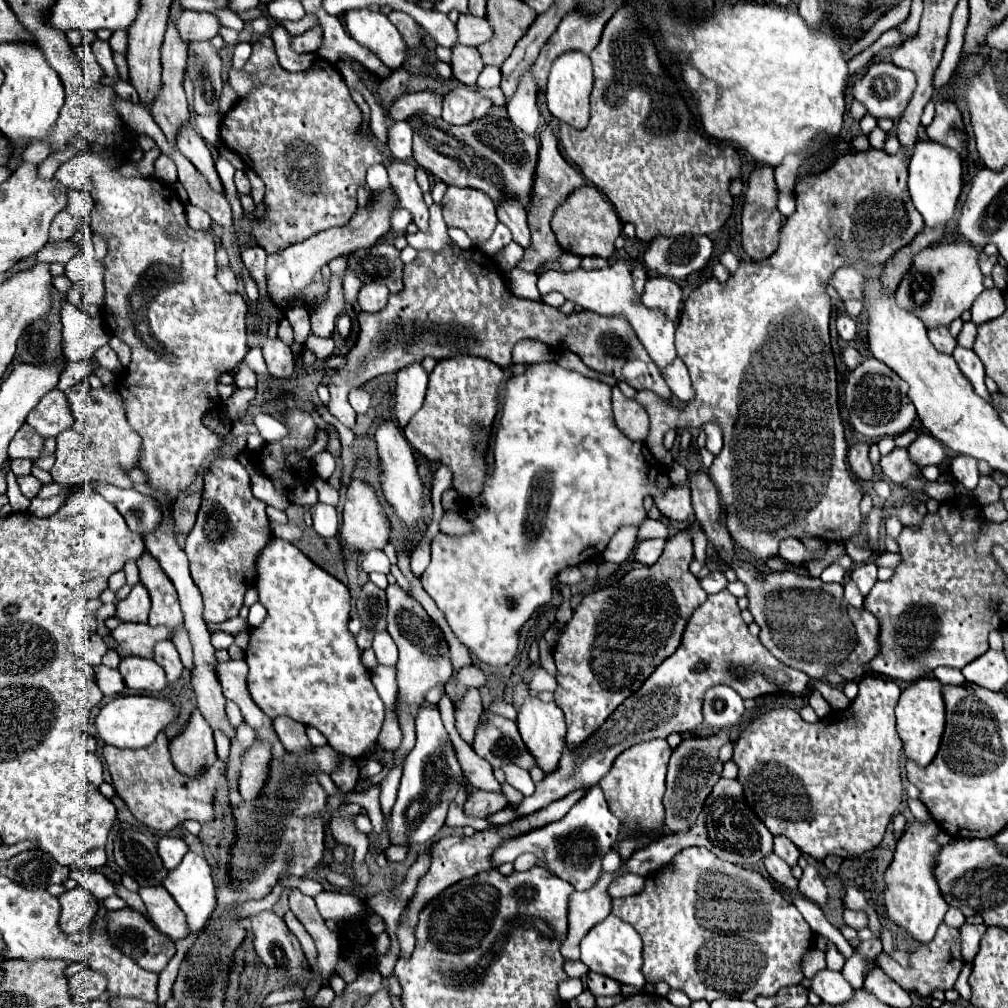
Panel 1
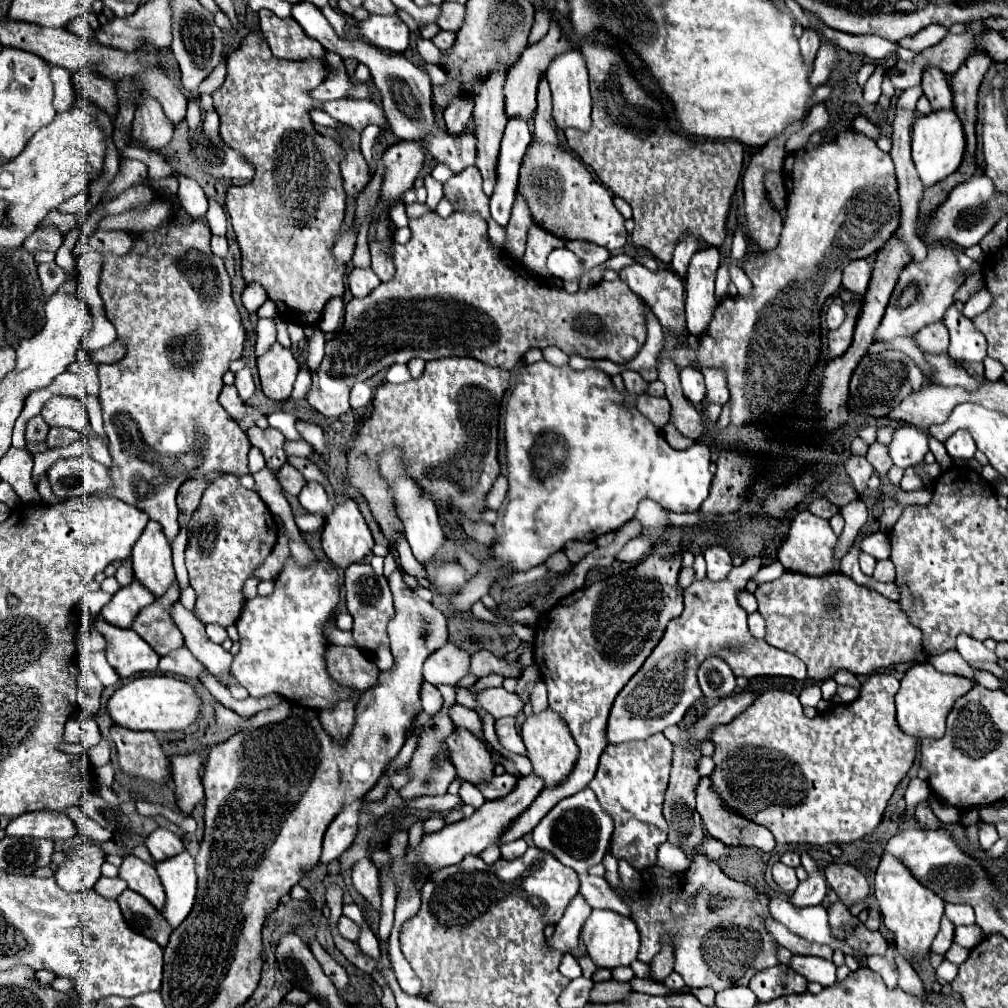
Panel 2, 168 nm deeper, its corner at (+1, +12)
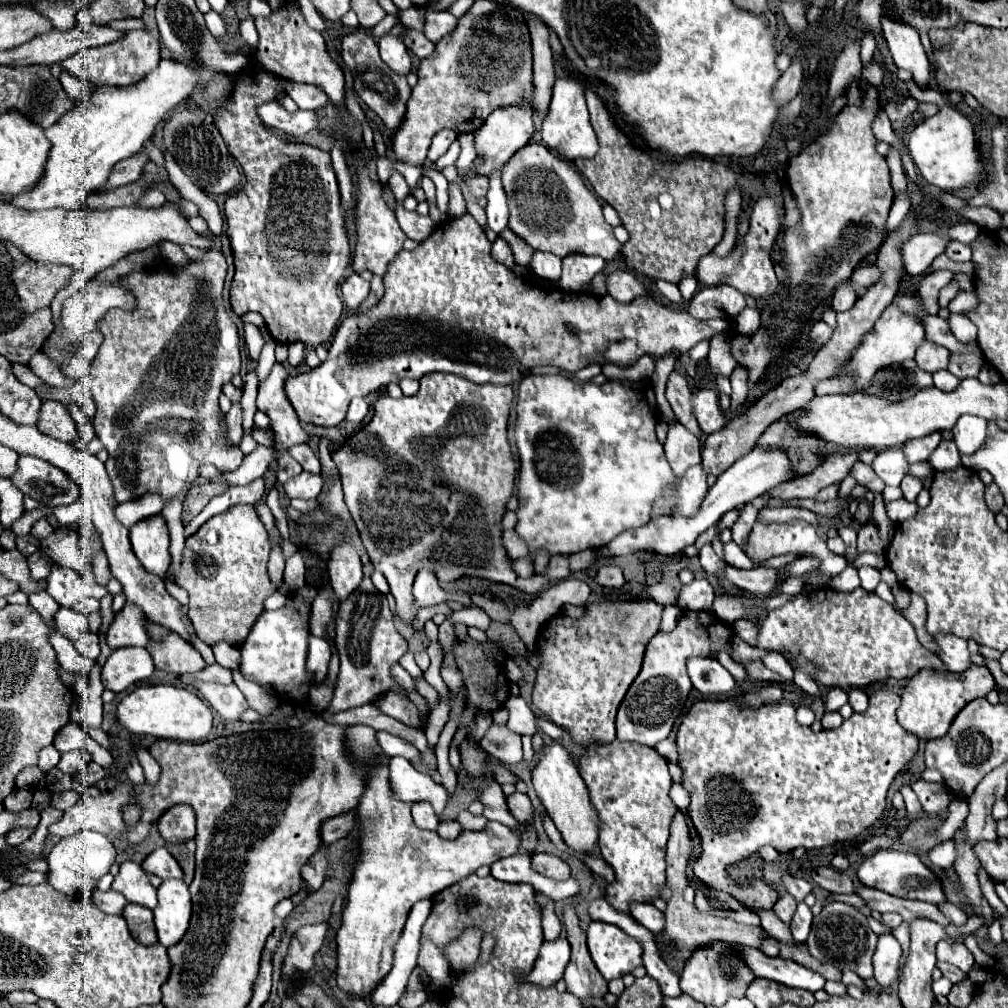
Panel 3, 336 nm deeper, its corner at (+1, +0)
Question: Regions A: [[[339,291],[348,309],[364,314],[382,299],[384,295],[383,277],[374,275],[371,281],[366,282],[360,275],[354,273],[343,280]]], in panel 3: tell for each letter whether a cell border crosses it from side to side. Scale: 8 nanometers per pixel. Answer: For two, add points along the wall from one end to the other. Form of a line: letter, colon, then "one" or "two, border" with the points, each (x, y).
A: two, border (371, 281), (367, 296), (355, 309), (356, 311)

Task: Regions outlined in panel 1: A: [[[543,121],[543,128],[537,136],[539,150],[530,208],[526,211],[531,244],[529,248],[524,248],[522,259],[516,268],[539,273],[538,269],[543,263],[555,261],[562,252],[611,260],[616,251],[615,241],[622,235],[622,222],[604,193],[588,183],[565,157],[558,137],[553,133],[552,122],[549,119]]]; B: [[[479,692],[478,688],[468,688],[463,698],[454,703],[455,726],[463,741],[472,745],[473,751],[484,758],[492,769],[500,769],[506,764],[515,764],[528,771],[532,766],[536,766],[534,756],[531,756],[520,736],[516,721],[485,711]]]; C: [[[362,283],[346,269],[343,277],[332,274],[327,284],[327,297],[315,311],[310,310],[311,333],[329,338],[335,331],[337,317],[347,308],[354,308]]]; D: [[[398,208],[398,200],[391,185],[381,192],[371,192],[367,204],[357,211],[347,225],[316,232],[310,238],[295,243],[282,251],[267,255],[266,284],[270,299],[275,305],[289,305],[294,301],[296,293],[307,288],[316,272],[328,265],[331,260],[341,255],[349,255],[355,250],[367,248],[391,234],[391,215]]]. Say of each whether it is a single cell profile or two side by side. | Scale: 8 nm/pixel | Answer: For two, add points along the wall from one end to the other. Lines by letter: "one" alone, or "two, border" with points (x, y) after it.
A: two, border (587, 182), (576, 187), (552, 211), (550, 230), (564, 251)
B: two, border (484, 710), (476, 725), (472, 745)
C: two, border (342, 277), (343, 297), (347, 307)
D: one

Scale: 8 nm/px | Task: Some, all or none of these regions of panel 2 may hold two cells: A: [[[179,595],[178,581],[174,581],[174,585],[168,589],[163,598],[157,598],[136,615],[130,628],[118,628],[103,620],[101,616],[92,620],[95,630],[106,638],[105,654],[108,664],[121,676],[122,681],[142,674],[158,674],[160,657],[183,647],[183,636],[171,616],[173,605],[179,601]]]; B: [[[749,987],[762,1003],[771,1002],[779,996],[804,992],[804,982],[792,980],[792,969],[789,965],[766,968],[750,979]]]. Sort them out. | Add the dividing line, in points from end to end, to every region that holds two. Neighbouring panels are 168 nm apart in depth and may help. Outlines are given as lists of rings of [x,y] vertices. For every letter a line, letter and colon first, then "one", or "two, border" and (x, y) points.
A: two, border (130, 628), (145, 641), (160, 656)
B: one

